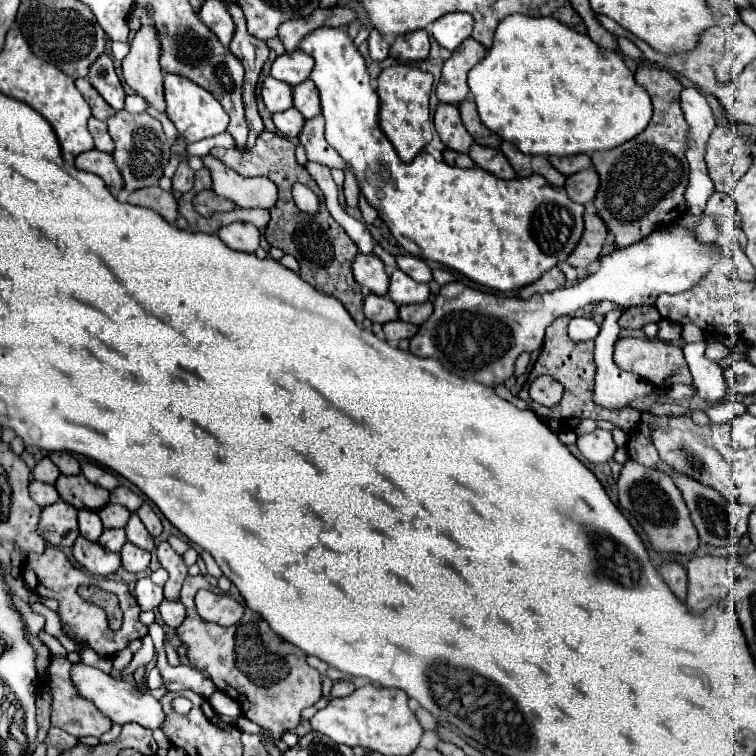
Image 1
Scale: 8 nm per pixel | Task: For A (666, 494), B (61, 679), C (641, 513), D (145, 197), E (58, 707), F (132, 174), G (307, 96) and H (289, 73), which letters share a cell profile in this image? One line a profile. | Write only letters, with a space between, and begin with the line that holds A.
A C
B E
D
F
G
H

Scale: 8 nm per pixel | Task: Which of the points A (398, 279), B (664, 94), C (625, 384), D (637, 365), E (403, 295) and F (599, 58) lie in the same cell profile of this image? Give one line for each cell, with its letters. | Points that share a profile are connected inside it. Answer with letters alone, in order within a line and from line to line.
A E
B
C
D
F

